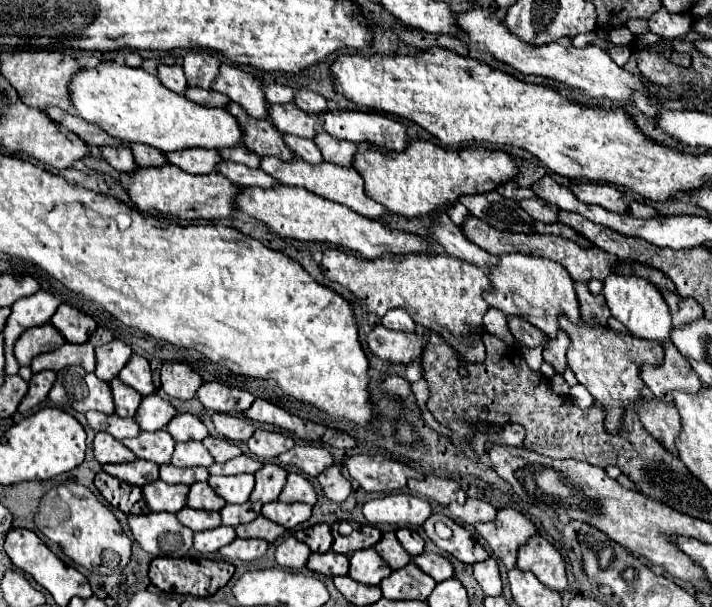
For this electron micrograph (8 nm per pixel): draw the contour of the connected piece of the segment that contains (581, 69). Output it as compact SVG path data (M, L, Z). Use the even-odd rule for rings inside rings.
M475 6L473 10L467 10L463 14L455 14L455 24L461 28L461 32L467 36L471 44L485 46L497 60L513 66L521 74L537 74L543 78L553 78L571 90L581 92L587 98L607 98L607 102L631 102L633 92L647 92L647 88L641 84L637 76L631 76L627 70L619 68L609 52L601 46L587 46L587 48L575 48L565 42L549 42L543 46L531 46L523 40L519 40L515 34L509 34L507 26L497 18L493 8L481 8Z

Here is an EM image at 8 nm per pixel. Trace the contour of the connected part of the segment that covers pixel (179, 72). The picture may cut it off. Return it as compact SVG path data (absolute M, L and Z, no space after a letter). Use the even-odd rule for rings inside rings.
M159 64L157 66L157 76L163 82L165 88L177 92L177 94L185 94L187 90L187 80L183 74L183 68L179 64L175 66L167 66L167 64Z

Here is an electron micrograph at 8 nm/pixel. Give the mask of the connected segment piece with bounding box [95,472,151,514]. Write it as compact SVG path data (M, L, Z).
M99 472L95 476L95 486L101 492L101 496L117 510L125 512L125 514L147 514L151 512L149 506L143 500L141 488L121 482L105 472Z

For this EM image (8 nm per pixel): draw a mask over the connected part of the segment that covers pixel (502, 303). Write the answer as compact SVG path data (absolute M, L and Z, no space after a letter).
M505 254L499 256L499 262L489 270L491 290L483 298L491 308L503 310L507 316L521 316L537 326L543 334L555 336L559 330L557 316L563 312L571 322L579 322L579 302L575 294L575 286L567 270L563 266L551 262L549 258L539 256L523 256L523 254Z

